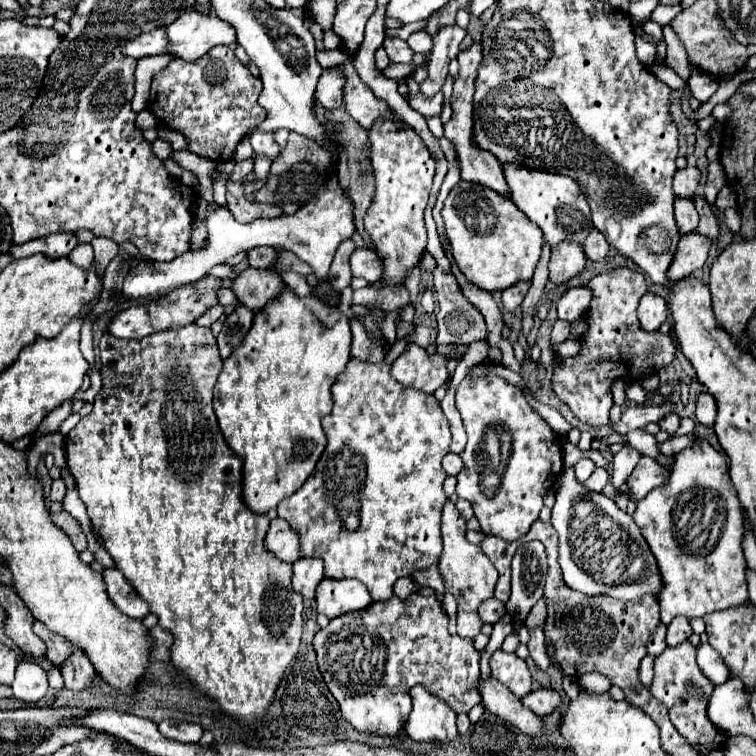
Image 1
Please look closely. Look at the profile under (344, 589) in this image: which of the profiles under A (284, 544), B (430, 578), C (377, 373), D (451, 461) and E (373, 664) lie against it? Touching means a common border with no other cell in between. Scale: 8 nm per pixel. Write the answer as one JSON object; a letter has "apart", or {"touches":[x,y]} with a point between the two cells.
{"A":"apart","B":"apart","C":{"touches":[354,579]},"D":"apart","E":{"touches":[352,611]}}

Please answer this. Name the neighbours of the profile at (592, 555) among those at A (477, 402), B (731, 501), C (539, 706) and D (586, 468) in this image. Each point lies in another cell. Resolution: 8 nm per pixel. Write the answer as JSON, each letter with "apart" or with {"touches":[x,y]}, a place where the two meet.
{"A":{"touches":[560,474]},"B":{"touches":[651,552]},"C":"apart","D":{"touches":[576,476]}}

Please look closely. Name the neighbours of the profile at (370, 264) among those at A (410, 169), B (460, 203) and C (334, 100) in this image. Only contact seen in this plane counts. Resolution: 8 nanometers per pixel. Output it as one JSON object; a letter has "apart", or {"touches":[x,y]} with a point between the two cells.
{"A":{"touches":[382,263]},"B":"apart","C":"apart"}

